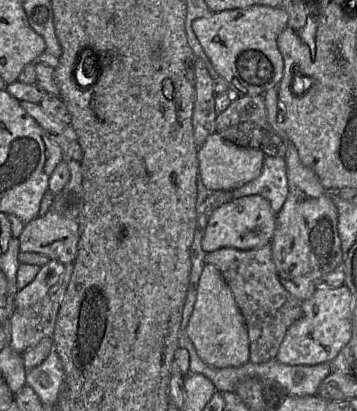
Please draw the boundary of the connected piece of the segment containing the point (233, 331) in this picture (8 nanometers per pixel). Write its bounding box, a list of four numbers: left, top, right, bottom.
[186,263,249,368]

